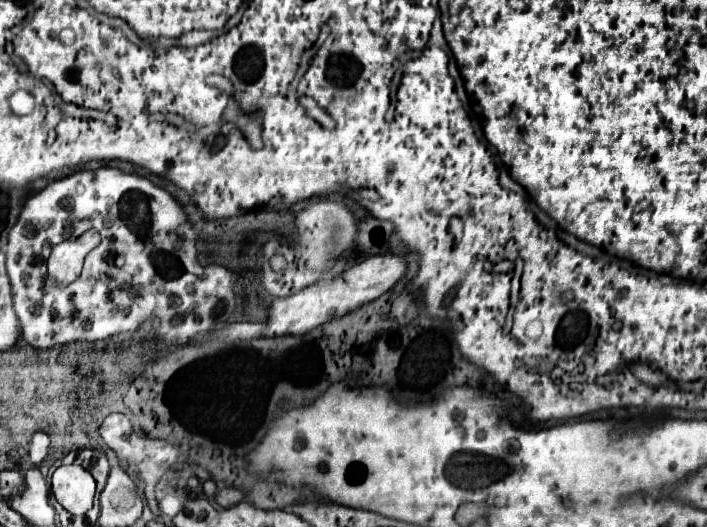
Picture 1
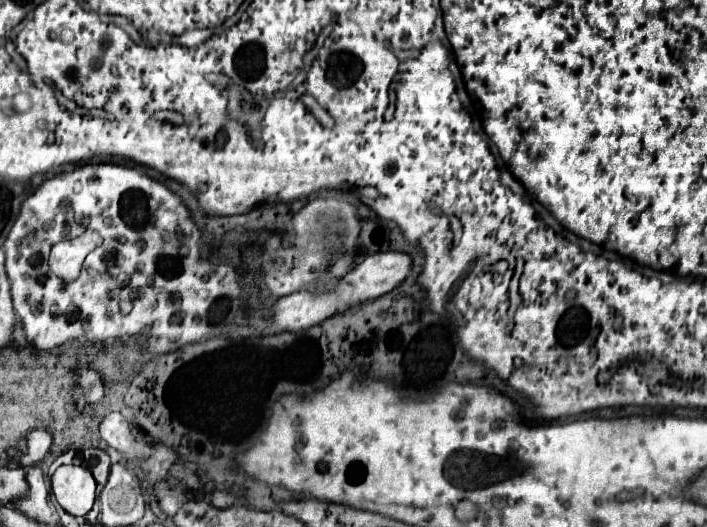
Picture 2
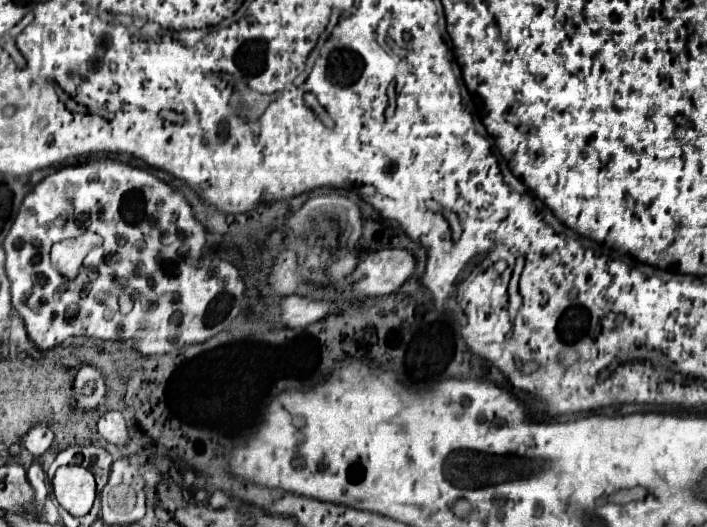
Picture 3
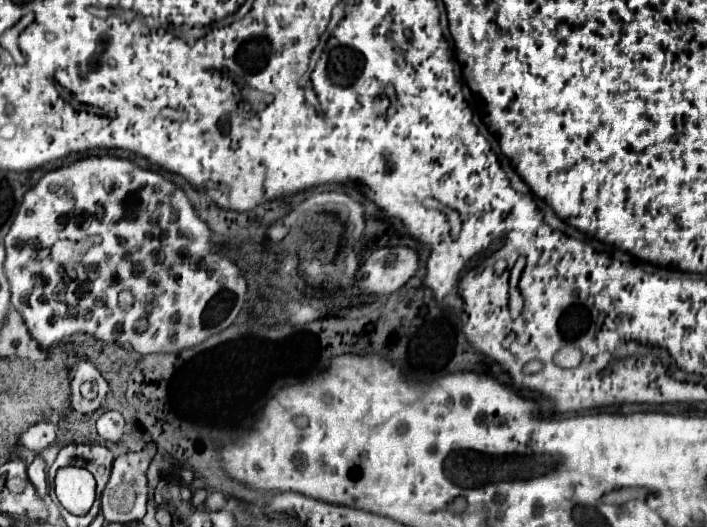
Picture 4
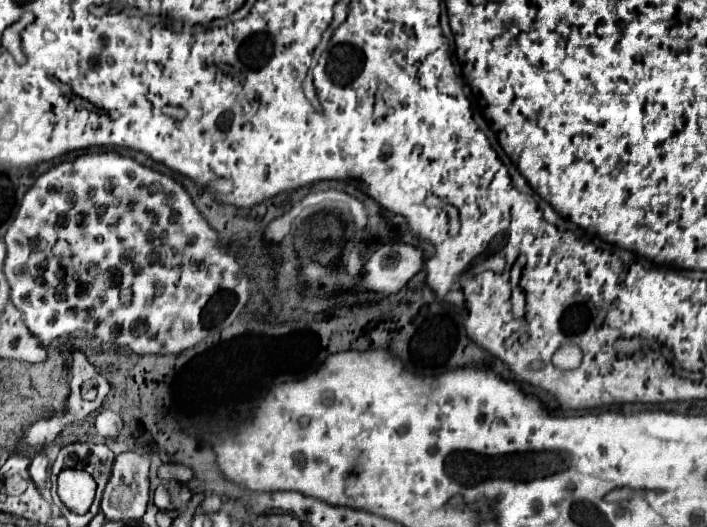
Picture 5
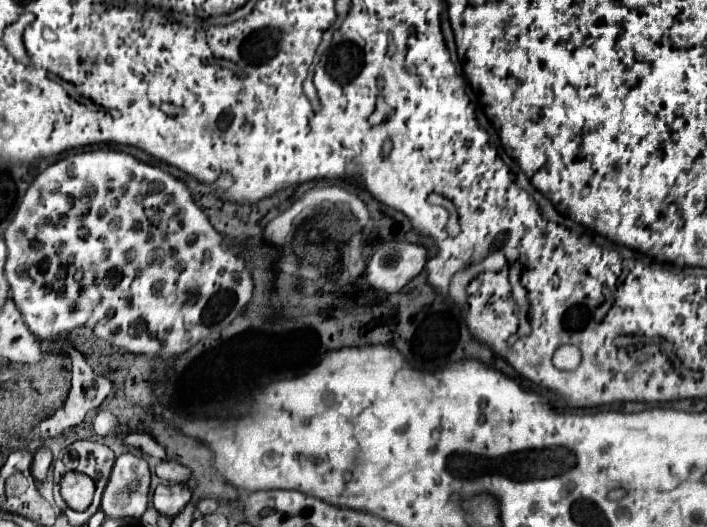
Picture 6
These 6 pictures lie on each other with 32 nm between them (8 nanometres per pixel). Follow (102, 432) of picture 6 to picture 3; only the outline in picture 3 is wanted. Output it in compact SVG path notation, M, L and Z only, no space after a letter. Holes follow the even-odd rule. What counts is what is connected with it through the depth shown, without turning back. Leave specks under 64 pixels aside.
M106 412L98 420L98 434L116 446L126 446L128 444L128 432L126 432L126 422L120 418L120 412Z

